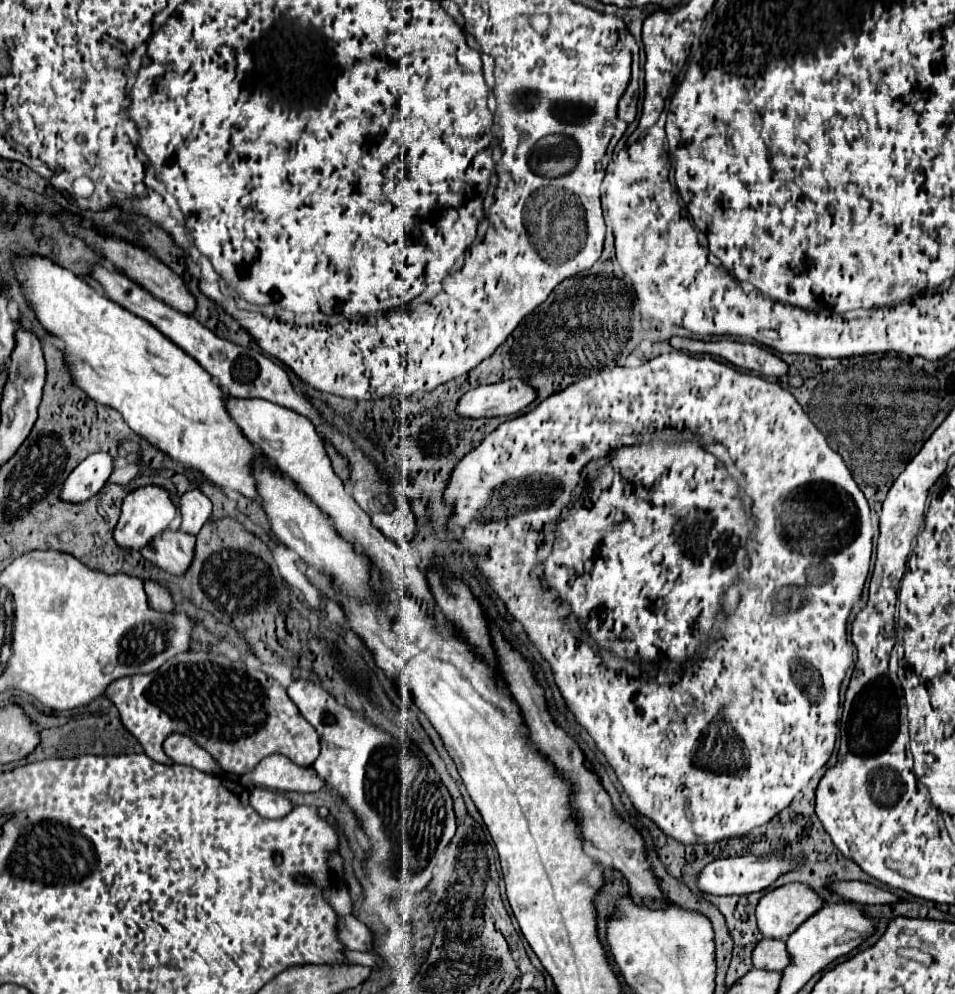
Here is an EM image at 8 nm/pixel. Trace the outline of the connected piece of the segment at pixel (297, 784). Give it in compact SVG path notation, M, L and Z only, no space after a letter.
M283 755L265 757L253 773L241 775L239 783L245 787L263 785L277 791L319 791L325 783L321 783L317 771L313 767L299 767Z

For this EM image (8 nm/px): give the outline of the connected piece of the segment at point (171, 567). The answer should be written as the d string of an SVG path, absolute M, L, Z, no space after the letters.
M165 529L149 547L141 549L141 555L159 565L161 569L173 573L173 575L183 575L187 567L193 561L195 553L195 535L183 533L179 529Z

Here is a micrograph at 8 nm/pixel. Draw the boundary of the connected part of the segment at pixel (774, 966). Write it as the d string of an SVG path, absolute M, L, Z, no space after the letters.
M761 939L753 951L753 967L783 971L791 963L785 939Z

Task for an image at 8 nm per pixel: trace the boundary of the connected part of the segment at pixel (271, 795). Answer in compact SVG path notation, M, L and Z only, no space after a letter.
M253 789L251 791L251 807L261 815L269 819L279 819L289 813L291 801L283 797L281 793L269 791L269 789Z

